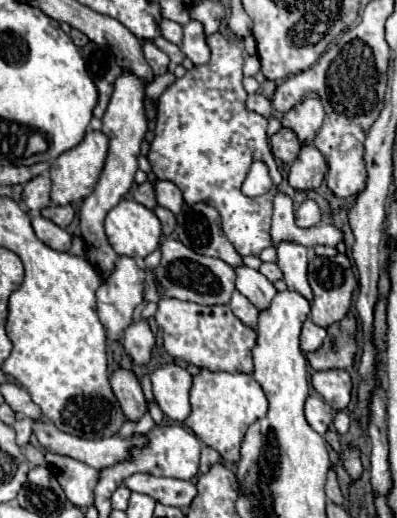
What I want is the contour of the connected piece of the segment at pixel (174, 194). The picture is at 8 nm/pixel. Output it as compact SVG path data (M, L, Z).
M156 180L154 182L154 192L156 192L156 200L158 200L160 206L172 210L174 214L180 212L182 204L184 204L184 198L182 198L182 192L178 190L178 186L174 182Z

